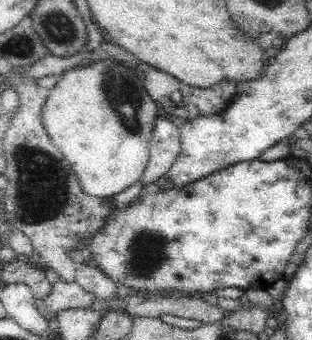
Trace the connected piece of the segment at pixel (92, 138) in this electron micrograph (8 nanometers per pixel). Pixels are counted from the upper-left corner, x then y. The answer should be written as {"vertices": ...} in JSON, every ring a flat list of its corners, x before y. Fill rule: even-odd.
{"vertices":[[106,56,105,60,64,72,62,79,47,91,47,100,42,108,43,127,74,171,85,195,104,199,113,197,135,185,146,171,150,155,149,142,156,119,162,113,159,103,144,90,138,75,137,68]]}

